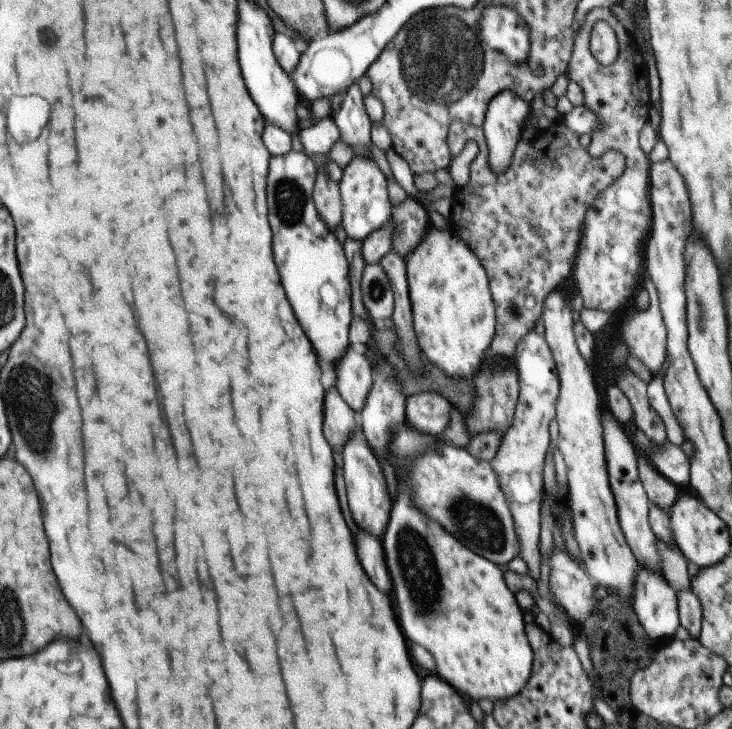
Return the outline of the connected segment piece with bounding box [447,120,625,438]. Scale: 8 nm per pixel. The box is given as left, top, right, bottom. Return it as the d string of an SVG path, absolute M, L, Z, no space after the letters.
M564 120L551 123L546 130L538 131L528 142L520 139L518 144L518 153L515 154L514 158L511 160L508 170L506 170L504 173L497 173L491 169L489 163L489 148L487 147L483 128L475 127L473 124L464 123L462 121L454 121L450 125L449 132L447 134L447 144L453 157L462 152L462 149L464 146L466 146L468 140L474 139L478 143L479 153L472 162L469 170L472 170L472 176L474 176L476 180L486 182L486 192L466 192L463 190L462 196L460 196L460 192L455 190L454 197L450 199L452 202L452 212L448 220L450 221L452 230L454 230L455 234L458 235L471 248L472 251L474 251L474 254L482 263L482 266L488 275L490 290L497 306L495 311L496 330L492 342L490 343L489 350L486 351L485 359L479 366L479 369L475 372L475 375L468 378L474 385L475 397L473 398L473 407L471 408L471 411L467 415L462 415L466 430L470 437L474 437L477 434L480 434L480 432L498 432L498 434L504 438L505 434L508 432L508 429L512 424L515 415L515 408L517 407L517 402L519 399L519 380L517 375L517 362L515 361L517 344L520 342L520 339L523 336L526 336L527 332L534 330L534 325L543 313L543 302L546 296L548 296L548 293L556 289L556 286L558 286L560 282L564 282L566 278L572 276L573 268L575 266L575 258L577 257L579 251L579 244L581 243L583 228L585 227L586 211L591 207L591 205L594 204L594 201L604 192L604 190L606 190L615 180L618 180L618 178L620 178L624 172L625 156L621 152L610 149L602 156L594 158L588 152L588 149L580 145L580 141L578 141L579 137L580 136L578 136L570 127L567 127Z

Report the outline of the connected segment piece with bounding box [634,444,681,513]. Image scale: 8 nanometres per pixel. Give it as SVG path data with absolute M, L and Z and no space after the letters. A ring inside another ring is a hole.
M636 444L637 465L639 468L639 477L641 478L644 490L646 491L650 503L665 508L670 512L674 502L678 498L680 488L673 482L670 482L655 466L655 462Z

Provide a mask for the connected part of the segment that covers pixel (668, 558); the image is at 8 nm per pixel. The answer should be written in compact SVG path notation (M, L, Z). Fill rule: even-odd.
M657 539L657 549L661 558L661 573L675 591L683 591L691 586L688 562L685 554L674 543L669 545Z

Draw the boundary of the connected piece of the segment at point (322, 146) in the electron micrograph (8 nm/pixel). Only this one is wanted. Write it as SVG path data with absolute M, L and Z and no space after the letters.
M326 116L317 120L311 128L302 129L299 137L307 156L328 155L340 137L338 126Z

